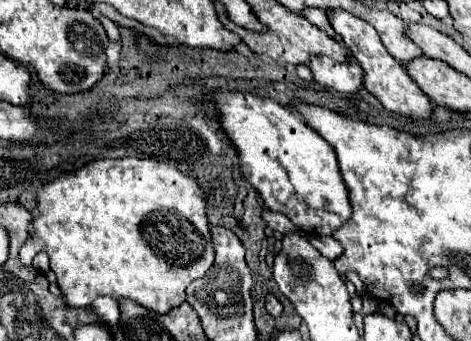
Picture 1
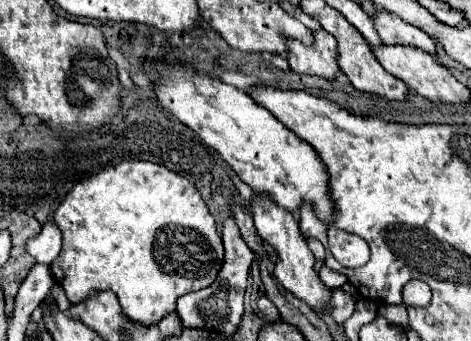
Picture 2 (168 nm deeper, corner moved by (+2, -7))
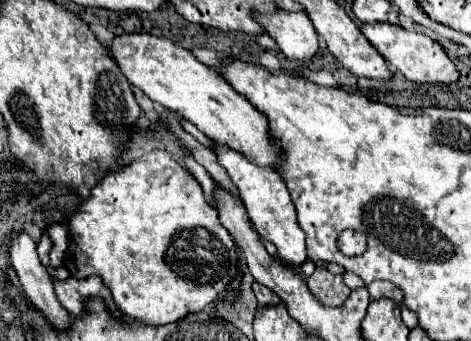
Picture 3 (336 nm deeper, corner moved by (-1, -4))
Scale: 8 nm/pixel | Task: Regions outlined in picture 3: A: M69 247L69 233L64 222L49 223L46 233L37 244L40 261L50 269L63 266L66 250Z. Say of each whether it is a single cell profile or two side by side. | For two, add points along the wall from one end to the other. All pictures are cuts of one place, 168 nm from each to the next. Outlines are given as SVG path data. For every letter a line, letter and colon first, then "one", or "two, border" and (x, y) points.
A: two, border (47, 233), (50, 242), (48, 264)

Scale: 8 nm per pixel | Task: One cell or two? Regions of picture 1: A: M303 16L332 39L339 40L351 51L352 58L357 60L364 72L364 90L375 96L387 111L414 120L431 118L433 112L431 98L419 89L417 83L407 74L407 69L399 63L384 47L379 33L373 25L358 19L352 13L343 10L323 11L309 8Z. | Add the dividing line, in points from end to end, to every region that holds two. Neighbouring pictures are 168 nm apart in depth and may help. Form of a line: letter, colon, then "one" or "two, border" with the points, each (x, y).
A: two, border (328, 12), (329, 24), (339, 38)

